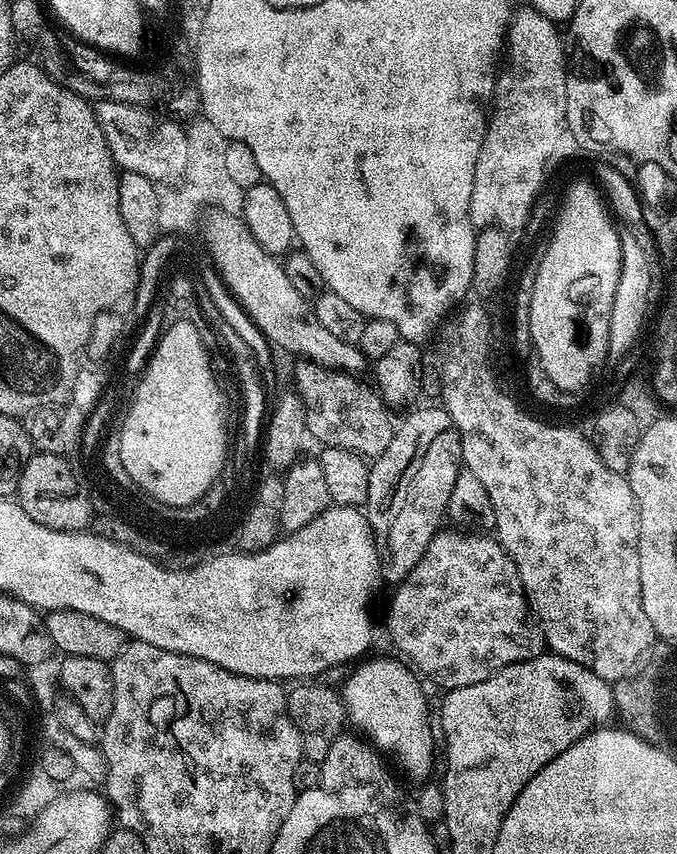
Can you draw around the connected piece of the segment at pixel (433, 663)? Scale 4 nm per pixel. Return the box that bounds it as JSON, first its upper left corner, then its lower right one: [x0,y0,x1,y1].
[388,530,546,690]

